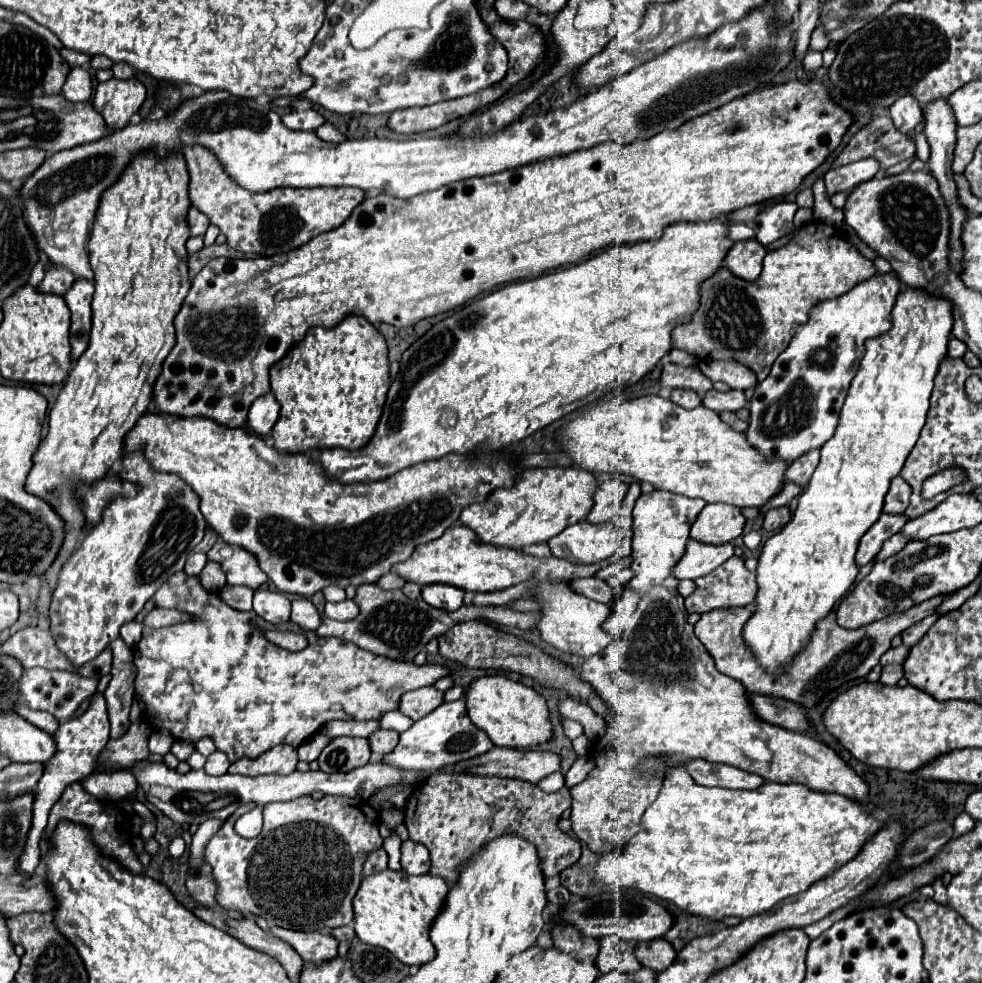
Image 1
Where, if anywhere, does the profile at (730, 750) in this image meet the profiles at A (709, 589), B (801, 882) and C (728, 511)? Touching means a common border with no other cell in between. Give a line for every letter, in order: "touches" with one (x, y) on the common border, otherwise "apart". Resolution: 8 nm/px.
A: touches (685, 607)
B: touches (818, 791)
C: touches (695, 520)

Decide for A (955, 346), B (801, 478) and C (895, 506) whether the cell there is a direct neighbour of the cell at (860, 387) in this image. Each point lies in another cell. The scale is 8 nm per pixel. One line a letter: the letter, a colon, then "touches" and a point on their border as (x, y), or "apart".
A: touches (947, 345)
B: touches (815, 467)
C: touches (887, 492)

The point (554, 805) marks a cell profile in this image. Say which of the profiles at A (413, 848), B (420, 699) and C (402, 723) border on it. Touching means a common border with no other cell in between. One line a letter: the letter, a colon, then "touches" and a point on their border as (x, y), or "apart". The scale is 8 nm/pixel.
A: touches (427, 850)
B: apart
C: apart

